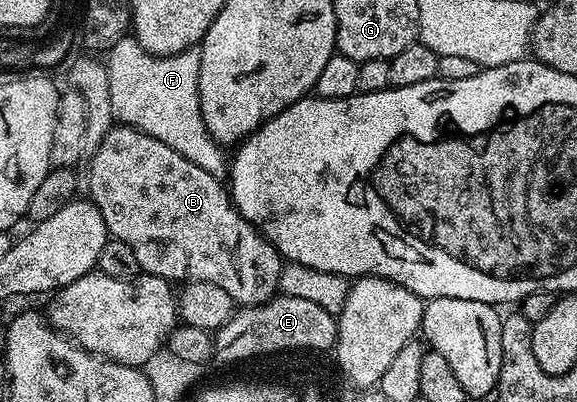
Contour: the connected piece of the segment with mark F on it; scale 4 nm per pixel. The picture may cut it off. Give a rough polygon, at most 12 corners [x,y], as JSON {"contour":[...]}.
{"contour":[[112,46],[113,115],[165,145],[199,127],[199,60]]}

